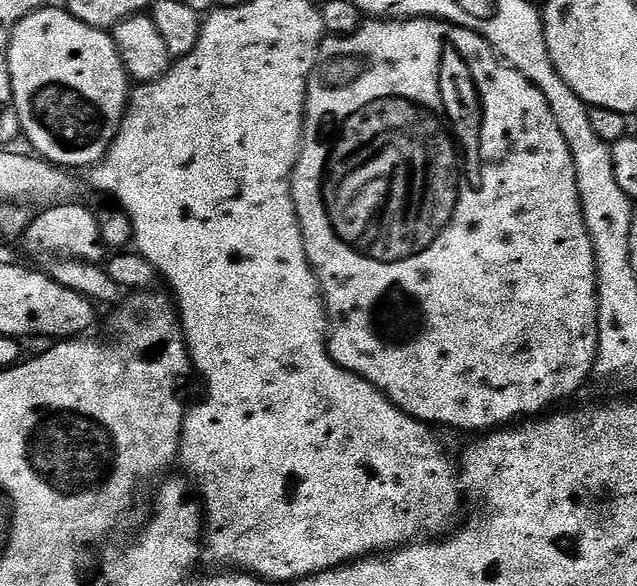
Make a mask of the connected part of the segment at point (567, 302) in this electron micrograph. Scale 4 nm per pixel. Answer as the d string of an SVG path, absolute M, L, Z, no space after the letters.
M372 18L351 35L337 35L324 38L311 76L307 82L307 103L303 107L303 140L299 146L299 156L291 174L291 201L295 206L295 216L299 218L299 228L303 234L303 244L311 270L319 281L321 298L331 320L329 323L329 350L331 360L355 375L360 375L406 415L428 425L440 423L443 427L456 427L459 431L490 433L502 429L516 421L528 417L539 417L550 412L562 399L575 395L583 387L583 382L592 378L595 369L595 356L599 353L599 330L597 329L597 309L599 302L595 296L595 254L587 226L583 220L583 206L579 203L579 190L575 184L575 166L571 164L571 150L557 129L557 121L545 101L545 97L517 69L507 66L482 35L464 27L454 27L441 19L377 19Z

